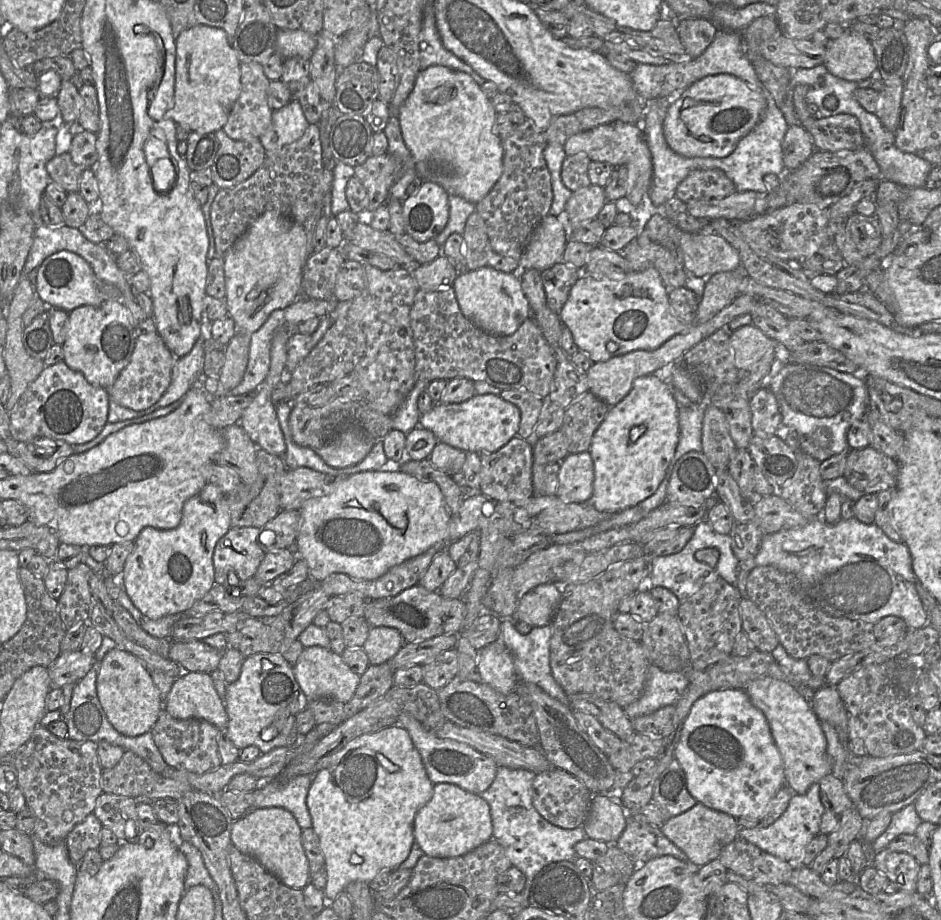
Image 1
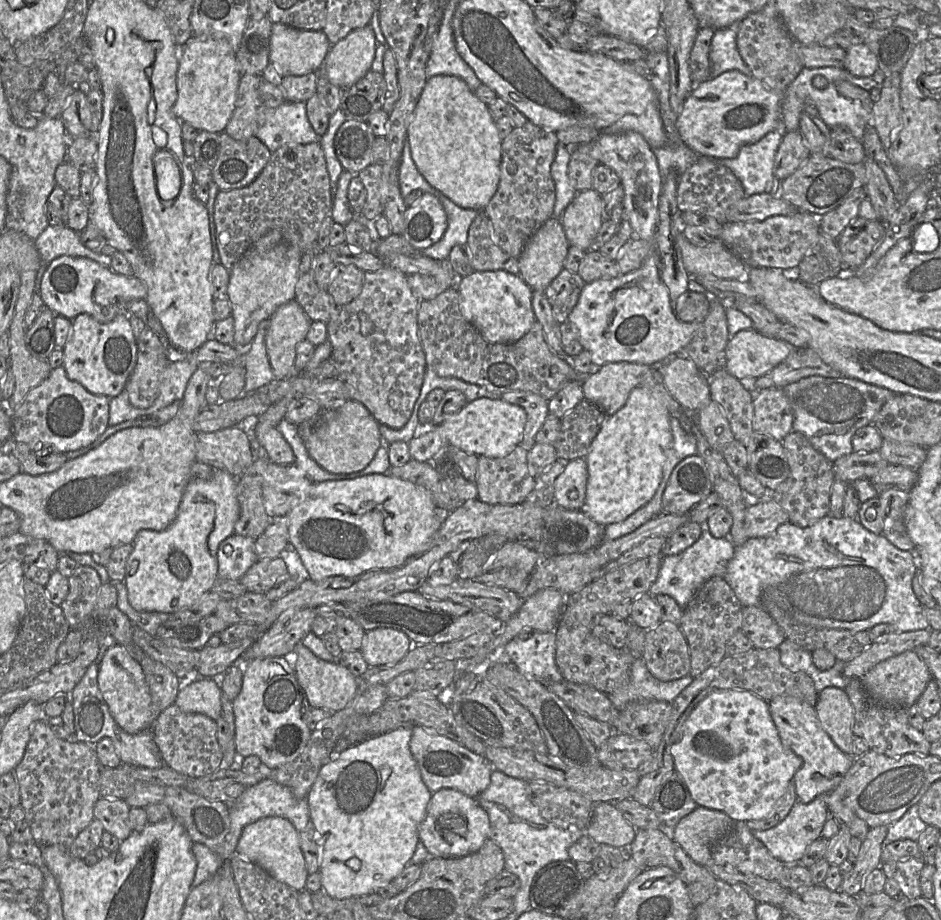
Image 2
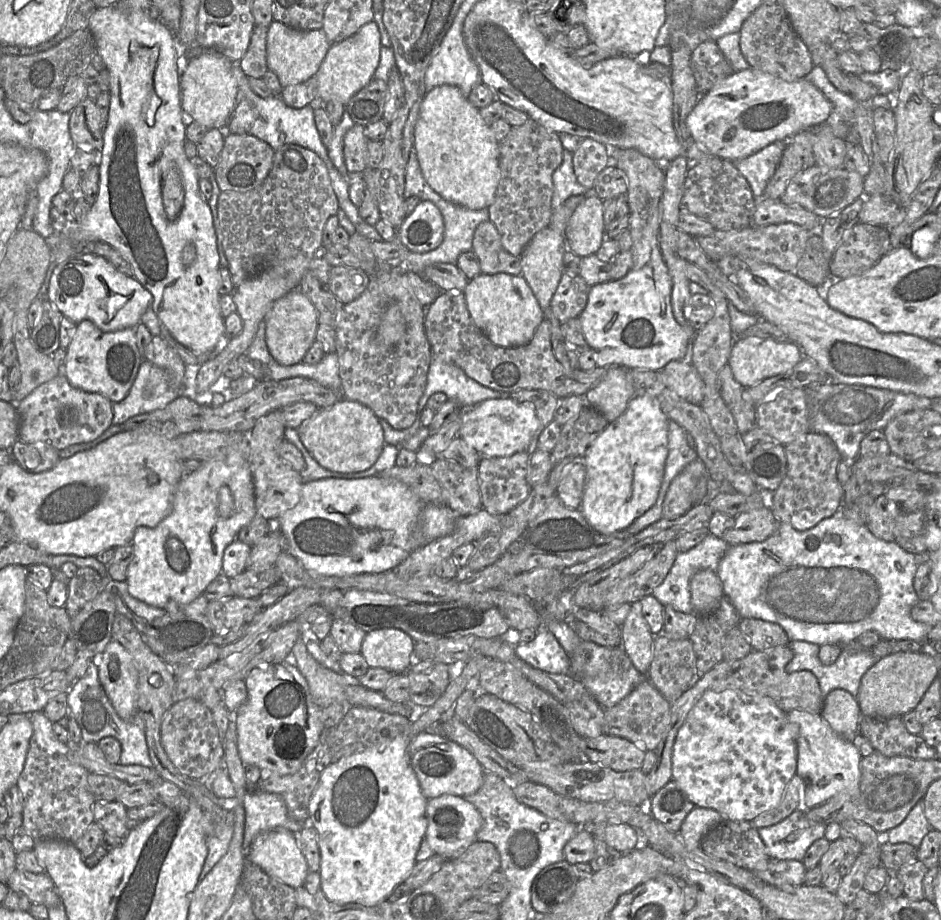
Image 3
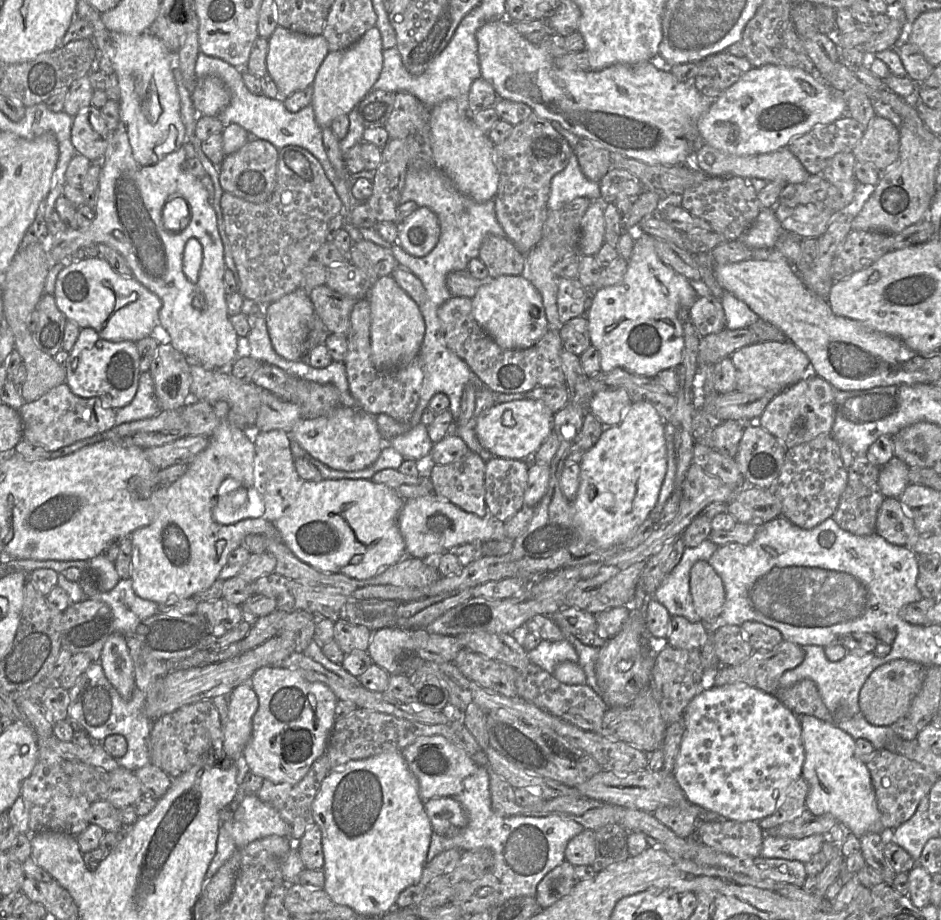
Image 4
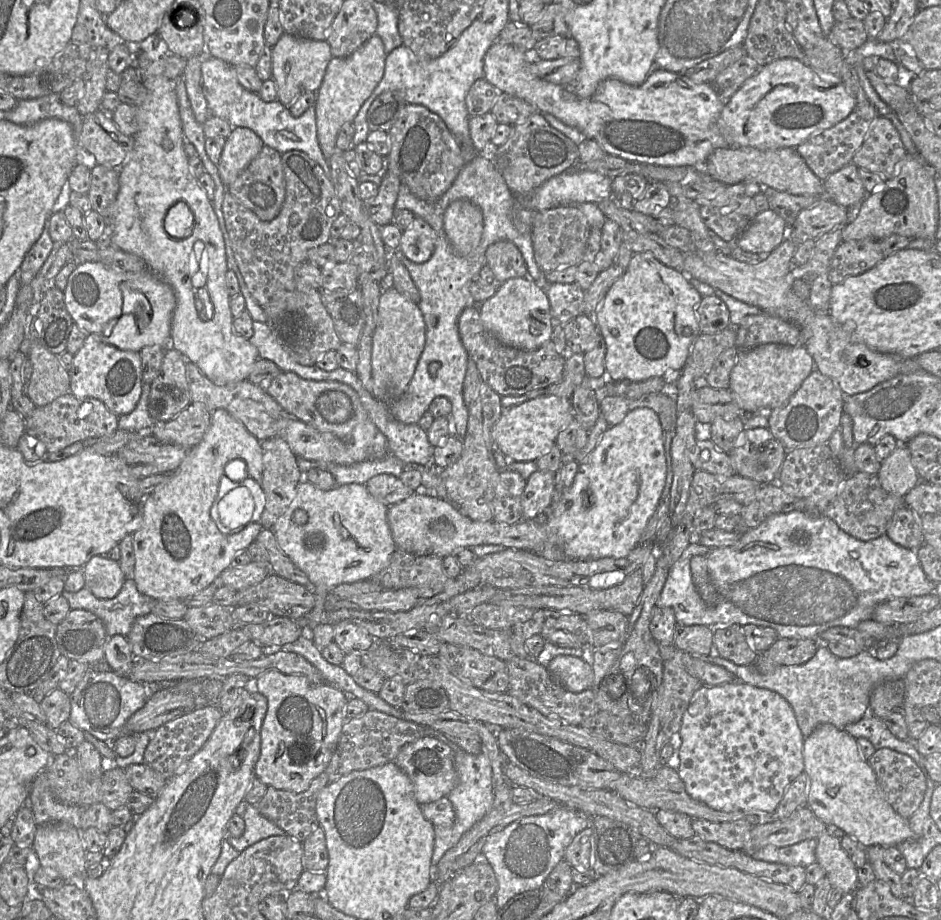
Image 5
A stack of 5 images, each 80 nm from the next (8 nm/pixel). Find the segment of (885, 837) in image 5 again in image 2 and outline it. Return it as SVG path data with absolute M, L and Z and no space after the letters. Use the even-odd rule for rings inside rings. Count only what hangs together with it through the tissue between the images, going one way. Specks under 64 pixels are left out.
M780 695L768 702L772 720L783 745L801 760L792 782L797 799L809 803L817 796L833 791L850 769L853 758L839 749L823 729L815 708L793 696Z

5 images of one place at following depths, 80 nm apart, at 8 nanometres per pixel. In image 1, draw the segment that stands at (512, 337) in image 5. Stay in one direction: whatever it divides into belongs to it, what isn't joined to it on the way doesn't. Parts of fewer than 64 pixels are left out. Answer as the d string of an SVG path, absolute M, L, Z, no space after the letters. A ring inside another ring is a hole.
M491 267L462 270L452 288L463 315L487 333L512 335L526 319L531 318L531 308L523 292L519 274L505 273Z

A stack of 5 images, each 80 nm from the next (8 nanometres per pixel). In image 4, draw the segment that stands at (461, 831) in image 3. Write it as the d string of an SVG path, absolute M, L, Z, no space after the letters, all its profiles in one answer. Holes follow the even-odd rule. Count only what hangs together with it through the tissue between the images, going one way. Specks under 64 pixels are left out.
M436 797L424 801L424 809L434 833L451 838L468 824L468 817L454 797Z

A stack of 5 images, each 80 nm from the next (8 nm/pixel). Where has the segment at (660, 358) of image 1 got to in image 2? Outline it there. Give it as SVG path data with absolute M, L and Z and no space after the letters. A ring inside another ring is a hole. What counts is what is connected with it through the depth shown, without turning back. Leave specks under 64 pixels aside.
M612 362L594 367L582 385L584 398L598 405L606 415L613 415L625 405L631 391L639 385L642 376L651 368L659 370L662 365L663 362L657 362L653 365Z

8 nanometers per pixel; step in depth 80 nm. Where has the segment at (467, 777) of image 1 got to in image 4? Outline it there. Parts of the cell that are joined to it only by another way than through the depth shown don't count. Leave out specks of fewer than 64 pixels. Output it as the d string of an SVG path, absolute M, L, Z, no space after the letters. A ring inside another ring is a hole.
M441 735L421 736L402 750L410 771L417 778L424 801L436 797L454 797L463 790L463 781L479 767L460 747Z

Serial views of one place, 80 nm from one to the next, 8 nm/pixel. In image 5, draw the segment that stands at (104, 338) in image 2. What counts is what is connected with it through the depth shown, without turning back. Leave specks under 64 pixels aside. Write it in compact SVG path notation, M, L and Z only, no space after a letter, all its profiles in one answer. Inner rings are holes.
M87 334L83 346L73 355L70 374L70 392L79 399L79 407L85 398L95 398L102 401L106 407L117 416L132 412L142 393L141 357L139 352L121 350L103 342L97 334Z

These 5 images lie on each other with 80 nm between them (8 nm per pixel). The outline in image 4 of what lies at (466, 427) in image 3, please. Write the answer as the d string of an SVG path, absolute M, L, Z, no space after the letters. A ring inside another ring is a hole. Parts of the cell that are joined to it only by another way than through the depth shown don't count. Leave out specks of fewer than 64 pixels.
M523 399L498 403L475 418L475 434L480 445L493 456L532 459L553 431L554 413L540 400Z

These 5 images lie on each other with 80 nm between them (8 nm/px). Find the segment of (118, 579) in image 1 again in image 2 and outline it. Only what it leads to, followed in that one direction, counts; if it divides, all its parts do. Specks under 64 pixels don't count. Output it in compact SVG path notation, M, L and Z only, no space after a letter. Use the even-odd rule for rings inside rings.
M109 580L117 590L117 607L131 620L133 625L137 625L152 636L156 635L158 627L165 621L171 619L170 613L163 612L140 612L134 609L128 601L126 585L123 581Z

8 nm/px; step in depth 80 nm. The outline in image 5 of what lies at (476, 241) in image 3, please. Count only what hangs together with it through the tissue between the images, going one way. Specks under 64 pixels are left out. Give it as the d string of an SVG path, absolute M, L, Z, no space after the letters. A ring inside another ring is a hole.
M499 240L490 244L486 249L485 258L498 283L527 275L522 253L510 241Z

